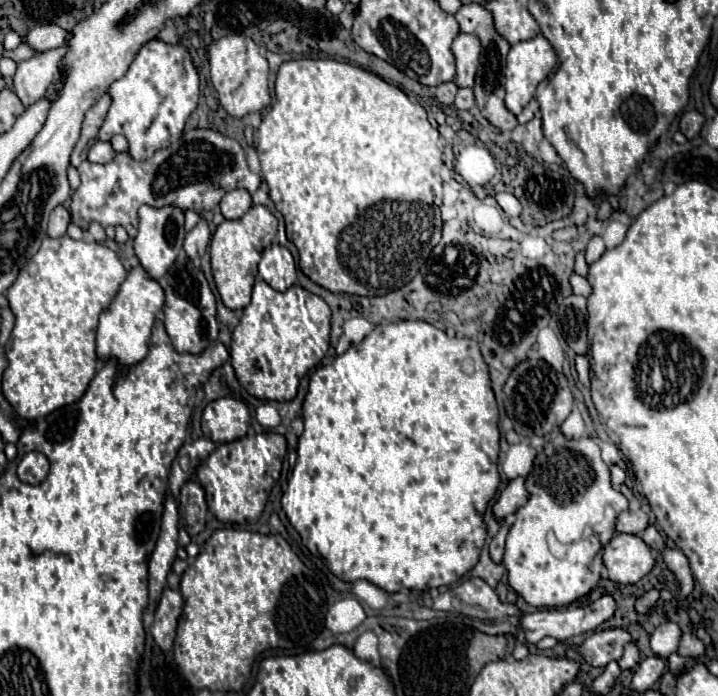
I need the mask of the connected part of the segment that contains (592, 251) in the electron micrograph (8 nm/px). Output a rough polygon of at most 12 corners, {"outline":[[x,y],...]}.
{"outline":[[594,236],[586,246],[586,264],[590,266],[604,254],[604,240]]}

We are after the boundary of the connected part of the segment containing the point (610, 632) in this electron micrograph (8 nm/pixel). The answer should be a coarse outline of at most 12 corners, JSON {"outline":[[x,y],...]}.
{"outline":[[596,630],[578,646],[590,666],[622,658],[630,634]]}

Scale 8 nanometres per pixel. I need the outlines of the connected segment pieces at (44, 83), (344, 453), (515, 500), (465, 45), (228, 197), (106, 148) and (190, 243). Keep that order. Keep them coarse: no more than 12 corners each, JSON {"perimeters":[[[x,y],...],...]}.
{"perimeters":[[[68,46],[18,64],[14,92],[32,106],[46,94]],[[478,342],[310,378],[282,510],[344,582],[452,586],[500,486]],[[524,478],[508,482],[494,504],[494,516],[506,518],[528,502]],[[460,34],[452,42],[456,84],[474,86],[480,40]],[[248,190],[224,194],[220,212],[226,220],[238,220],[252,206]],[[96,140],[88,160],[106,164],[110,162],[114,152],[110,142]],[[206,220],[186,234],[184,252],[188,258],[202,258],[210,244]]]}

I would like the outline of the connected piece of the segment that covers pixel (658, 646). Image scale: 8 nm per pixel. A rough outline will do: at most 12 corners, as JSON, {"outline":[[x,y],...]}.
{"outline":[[664,622],[652,632],[650,648],[668,658],[676,652],[680,628]]}

